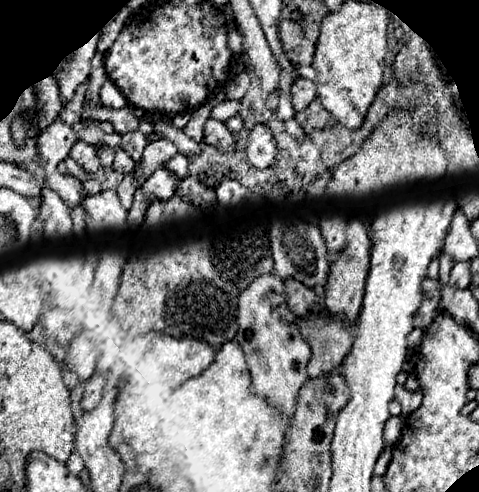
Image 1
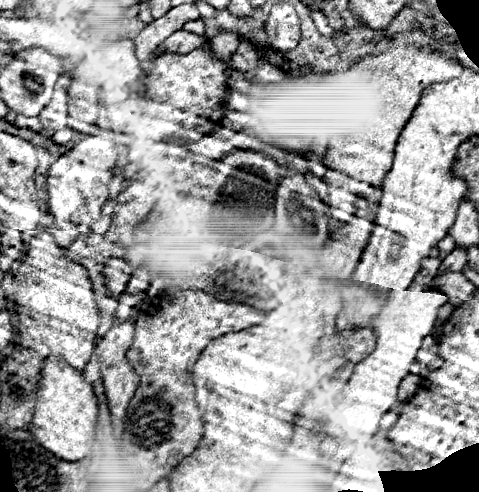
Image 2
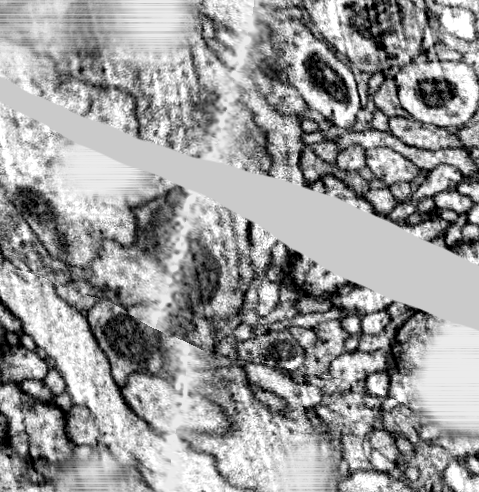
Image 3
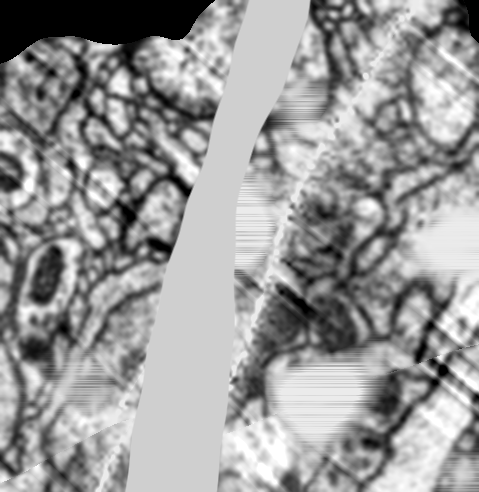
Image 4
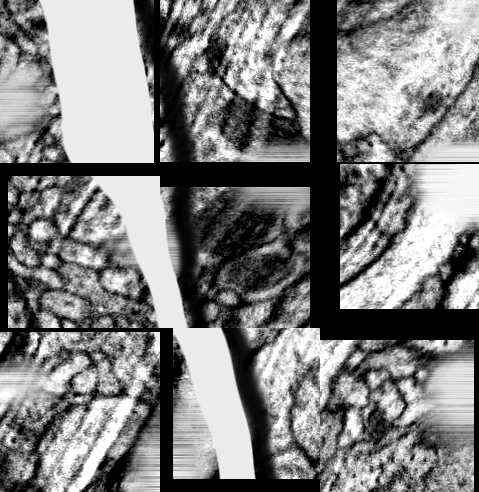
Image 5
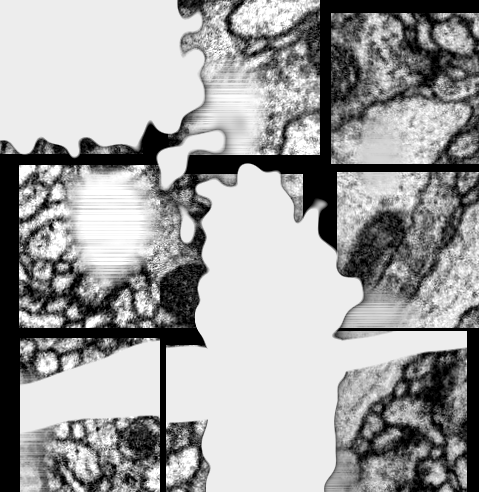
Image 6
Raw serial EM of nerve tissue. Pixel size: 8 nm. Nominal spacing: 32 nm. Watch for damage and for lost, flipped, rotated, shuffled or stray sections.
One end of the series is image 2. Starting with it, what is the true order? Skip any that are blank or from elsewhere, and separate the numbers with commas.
2, 1, 5, 4, 3, 6

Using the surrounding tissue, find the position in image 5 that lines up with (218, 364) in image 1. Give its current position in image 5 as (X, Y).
(305, 120)

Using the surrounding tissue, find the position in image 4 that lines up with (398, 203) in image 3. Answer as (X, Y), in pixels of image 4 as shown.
(139, 166)

